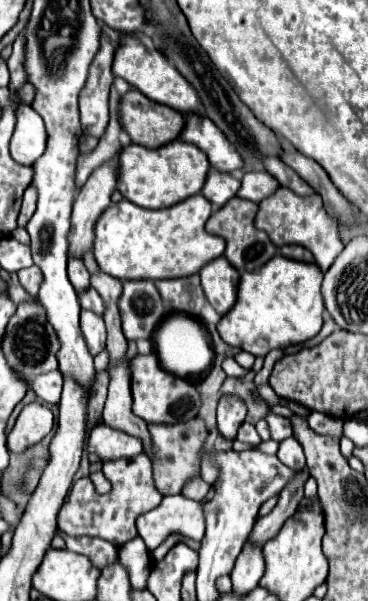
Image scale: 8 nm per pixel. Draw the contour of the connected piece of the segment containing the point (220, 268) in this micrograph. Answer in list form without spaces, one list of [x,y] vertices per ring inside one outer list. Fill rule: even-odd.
[[[220,256],[210,264],[206,264],[200,270],[199,276],[207,302],[212,304],[212,308],[220,316],[228,314],[238,298],[238,282],[240,282],[238,270],[232,264],[228,264],[224,256]]]

